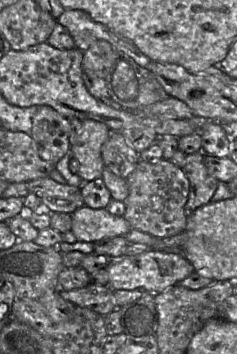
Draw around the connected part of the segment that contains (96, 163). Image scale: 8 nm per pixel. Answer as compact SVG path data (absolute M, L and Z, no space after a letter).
M83 120L81 126L76 143L70 151L72 157L79 162L78 176L87 182L102 176L105 166L101 148L111 130L104 123L94 120Z

